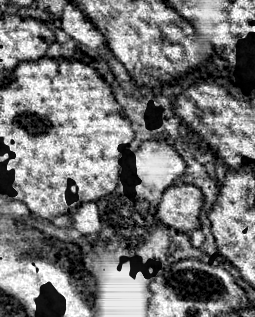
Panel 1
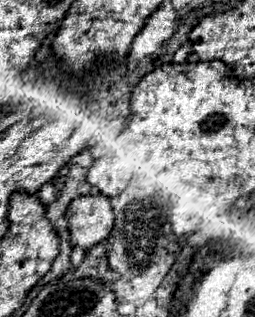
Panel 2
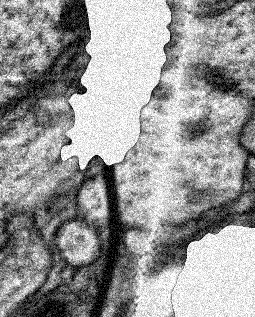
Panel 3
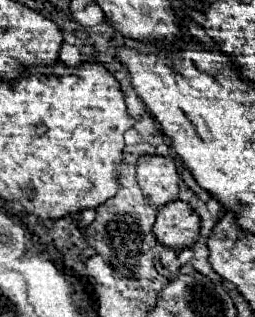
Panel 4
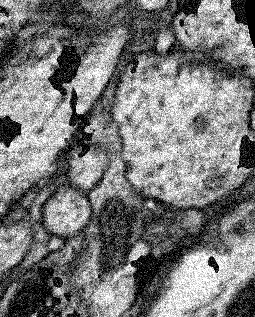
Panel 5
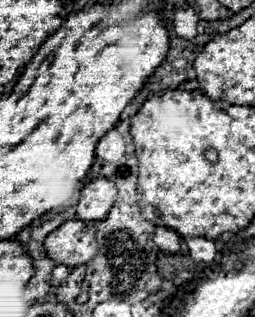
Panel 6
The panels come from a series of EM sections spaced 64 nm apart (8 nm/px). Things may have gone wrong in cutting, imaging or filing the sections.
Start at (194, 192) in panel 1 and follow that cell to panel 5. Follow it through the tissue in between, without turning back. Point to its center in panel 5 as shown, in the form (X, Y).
(66, 212)

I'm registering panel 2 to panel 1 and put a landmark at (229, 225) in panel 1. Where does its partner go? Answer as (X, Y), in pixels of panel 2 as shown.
(37, 242)

